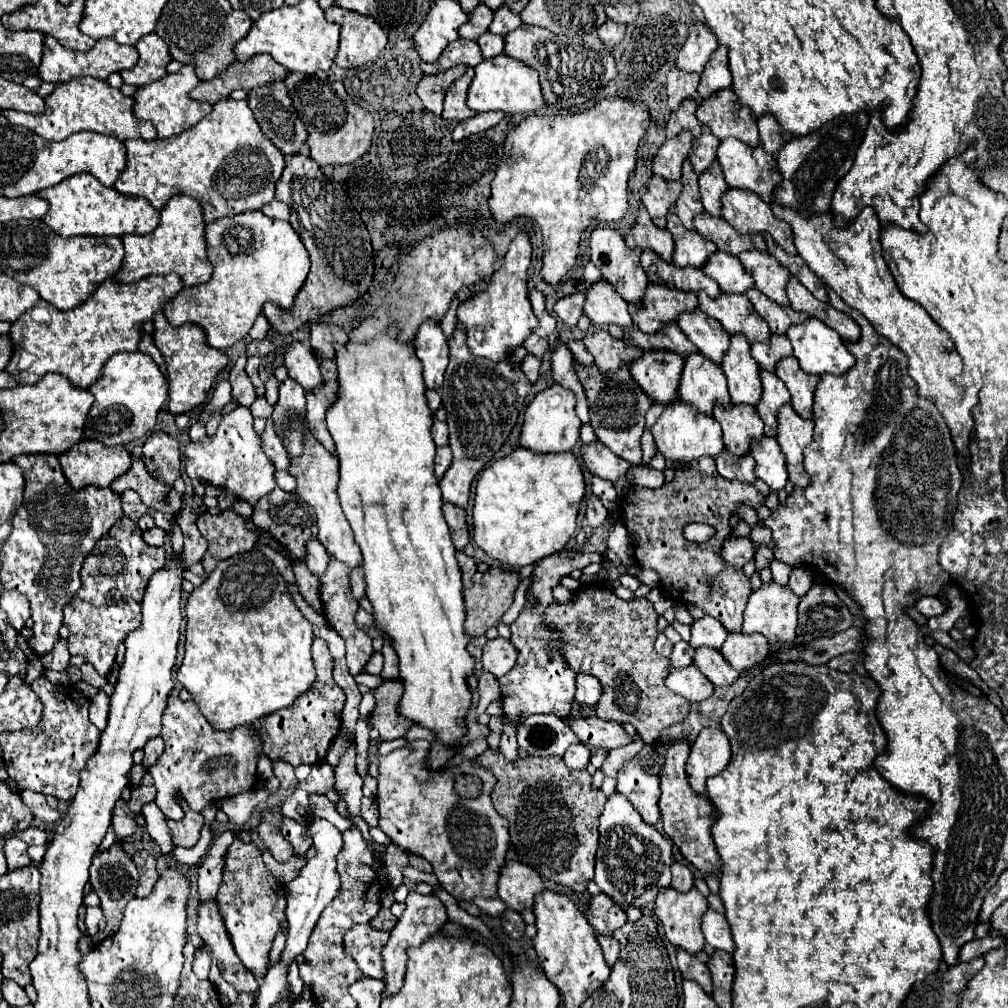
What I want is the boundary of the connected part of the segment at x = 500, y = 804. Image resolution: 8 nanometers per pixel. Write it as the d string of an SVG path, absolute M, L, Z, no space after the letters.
M486 750L476 758L482 766L488 766L498 778L496 790L492 792L494 808L500 816L510 822L510 840L516 846L520 860L532 866L542 878L570 888L572 892L584 894L588 882L594 880L594 856L598 850L598 818L602 814L606 796L600 790L592 790L592 776L586 770L568 770L562 758L528 756L518 762L508 762L500 752Z

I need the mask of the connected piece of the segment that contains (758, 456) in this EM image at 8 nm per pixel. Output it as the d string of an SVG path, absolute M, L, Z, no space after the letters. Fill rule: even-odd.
M760 438L752 444L752 456L756 460L756 478L764 480L772 492L780 492L788 482L788 468L784 454L776 438Z

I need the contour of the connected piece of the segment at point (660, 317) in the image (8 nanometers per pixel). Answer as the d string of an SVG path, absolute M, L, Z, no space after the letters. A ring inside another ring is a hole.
M648 284L640 306L628 306L634 324L646 332L656 334L668 324L676 324L682 312L694 312L698 308L698 296L692 292L678 292L668 286Z

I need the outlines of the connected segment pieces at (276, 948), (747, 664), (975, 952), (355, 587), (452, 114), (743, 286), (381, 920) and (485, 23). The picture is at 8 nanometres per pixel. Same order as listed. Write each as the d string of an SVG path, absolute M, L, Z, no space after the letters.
M284 928L284 930L280 930L273 941L273 946L270 951L270 964L268 964L268 968L272 966L272 964L278 962L280 959L280 954L285 948L286 940L288 936L288 930Z
M728 634L720 652L728 660L728 664L732 664L732 668L738 670L740 674L764 662L770 654L768 642L762 634L752 634L752 636Z
M990 936L982 938L982 940L972 940L972 942L968 942L968 944L964 944L964 946L960 948L958 962L970 962L972 958L986 954L988 950L1002 946L1002 940L1004 940L1004 938L990 938Z
M352 570L350 572L350 586L352 586L352 594L356 600L366 596L366 580L364 580L364 570Z
M468 68L462 78L452 82L452 86L446 92L446 100L444 100L444 112L442 112L444 120L460 122L460 120L468 120L476 114L474 110L470 110L466 106L466 92L468 92L472 78L474 78L474 68Z
M720 250L708 258L708 266L702 272L714 278L726 294L746 294L754 288L754 282L744 266L740 266L740 260L730 254L720 254Z
M382 908L380 914L376 914L376 918L370 922L370 926L374 926L376 930L392 930L396 926L396 916L390 912L390 908Z
M484 4L476 6L474 14L470 16L470 22L466 22L460 28L460 38L464 38L464 40L476 40L478 36L482 36L488 30L488 26L490 26L492 16L494 16L494 12L488 10L488 6L484 6Z

